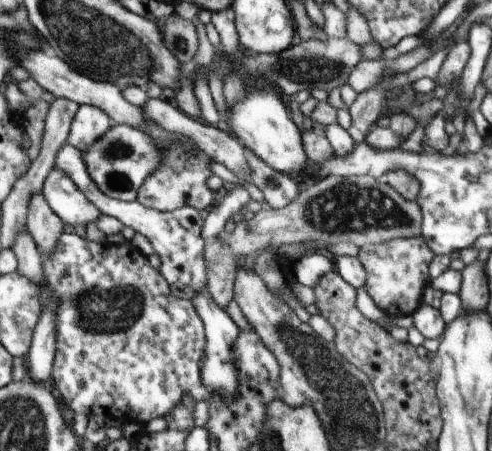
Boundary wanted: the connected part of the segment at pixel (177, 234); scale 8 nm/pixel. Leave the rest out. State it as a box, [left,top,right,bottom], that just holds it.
[55,143,207,299]

